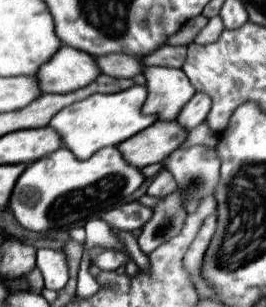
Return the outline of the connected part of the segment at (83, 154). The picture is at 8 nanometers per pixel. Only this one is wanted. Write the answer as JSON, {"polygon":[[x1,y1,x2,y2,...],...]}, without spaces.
{"polygon":[[134,85,126,91,112,93,112,95,90,95,78,103,72,103,70,107,64,107,52,121,50,127,56,129,64,141,64,145,78,157,78,159,88,159,102,147,110,145,120,145,122,141,130,139,132,135,140,133,142,129,150,127,154,121,158,121,156,115,144,115,142,105,146,101,146,87]]}

